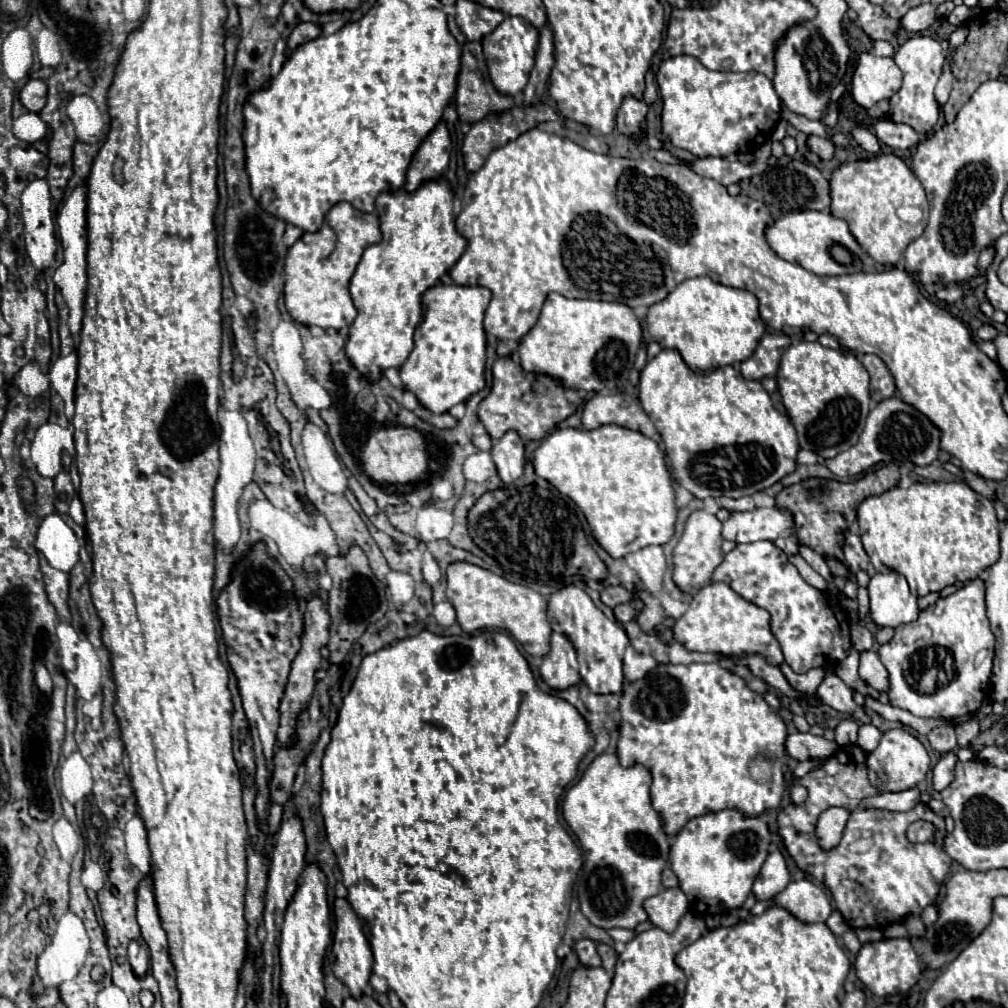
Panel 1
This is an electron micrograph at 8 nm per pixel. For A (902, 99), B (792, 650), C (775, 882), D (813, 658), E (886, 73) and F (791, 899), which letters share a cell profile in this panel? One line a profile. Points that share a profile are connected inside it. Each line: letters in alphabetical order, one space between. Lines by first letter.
A
B D
C
E
F

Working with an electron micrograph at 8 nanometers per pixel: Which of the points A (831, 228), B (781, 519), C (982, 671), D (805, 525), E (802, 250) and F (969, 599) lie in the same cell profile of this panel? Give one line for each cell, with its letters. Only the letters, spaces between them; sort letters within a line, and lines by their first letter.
A E
B
C F
D

